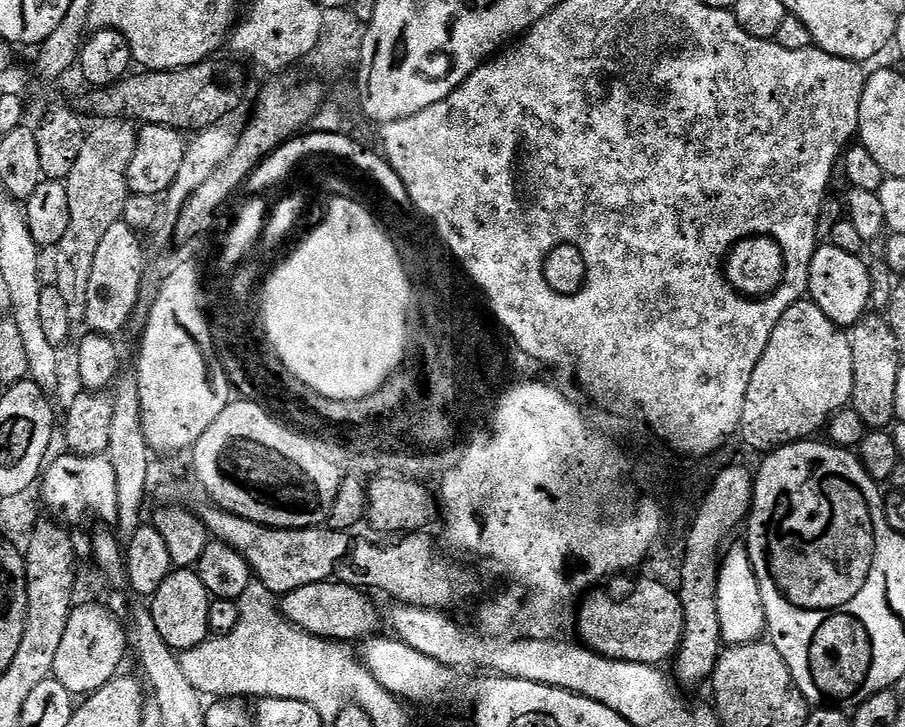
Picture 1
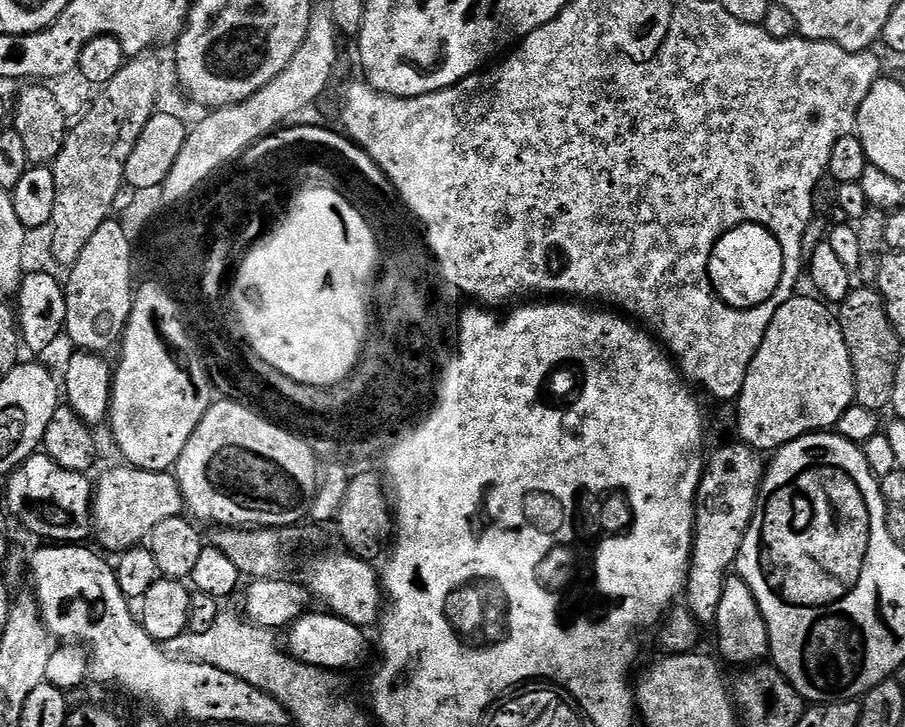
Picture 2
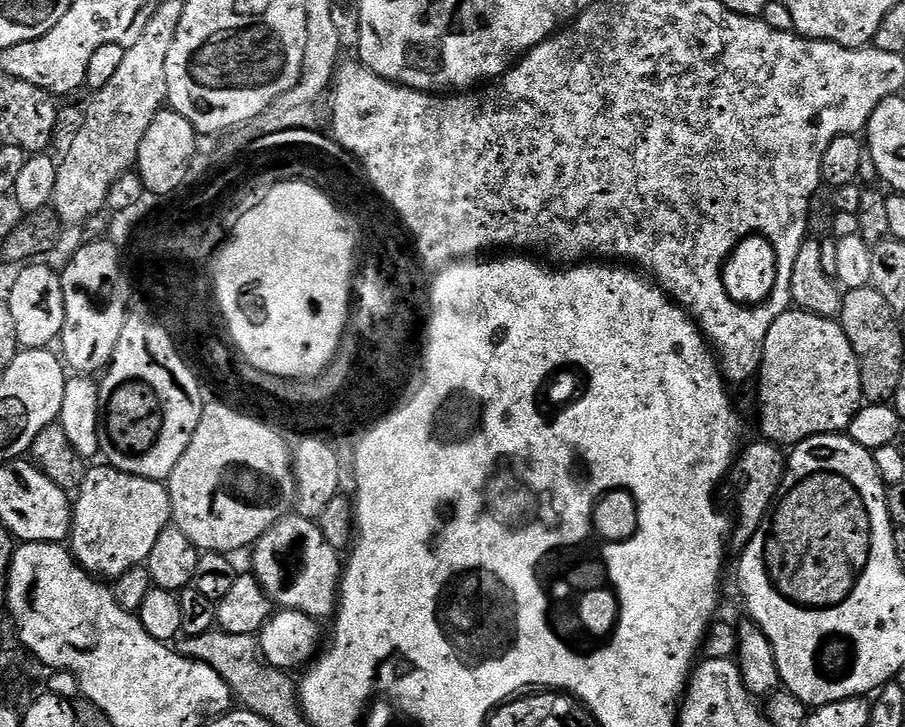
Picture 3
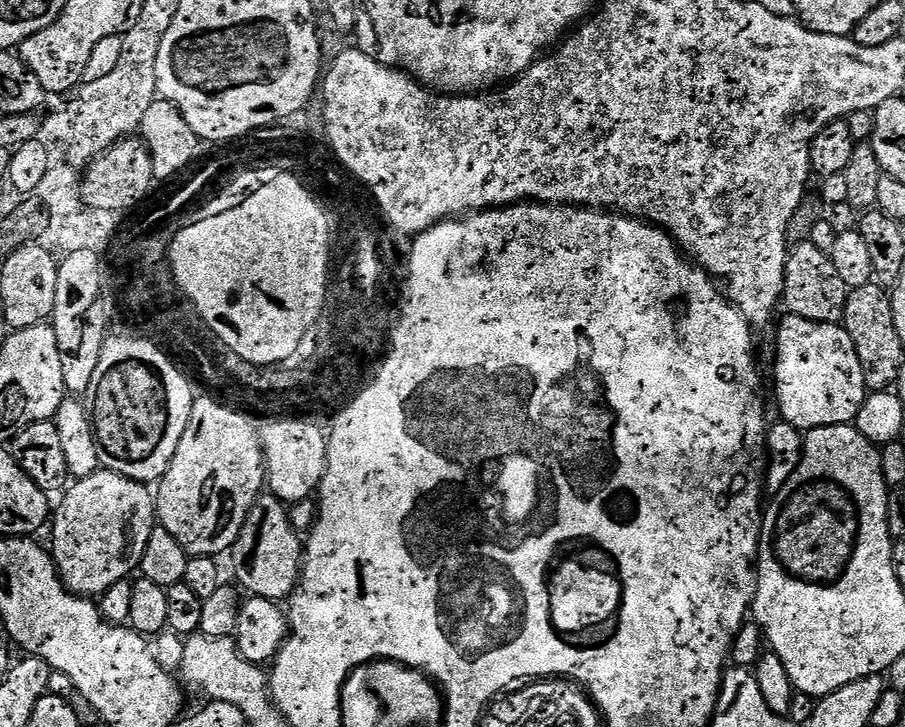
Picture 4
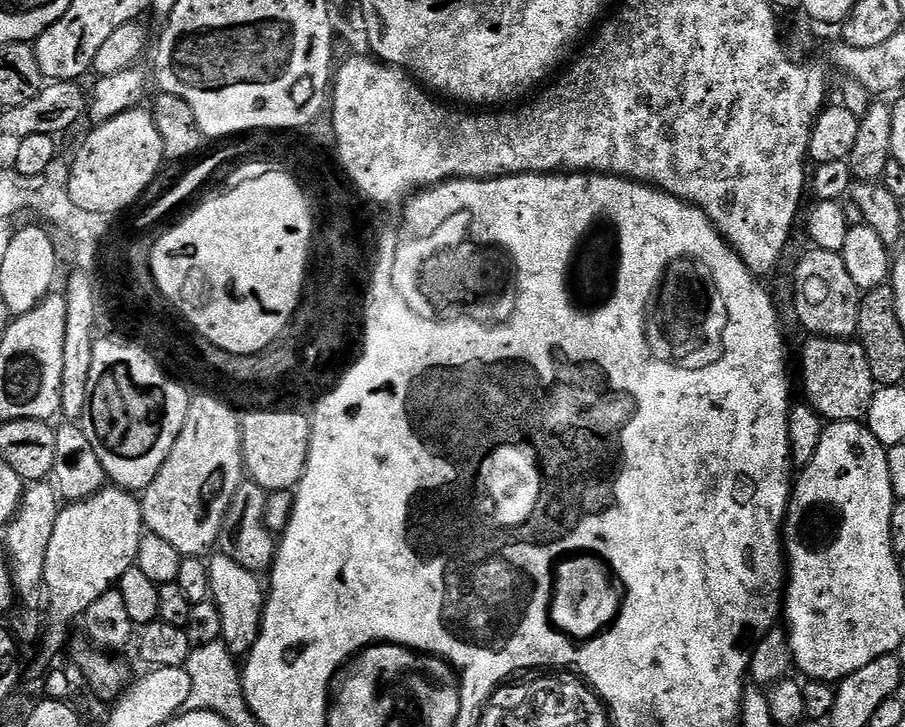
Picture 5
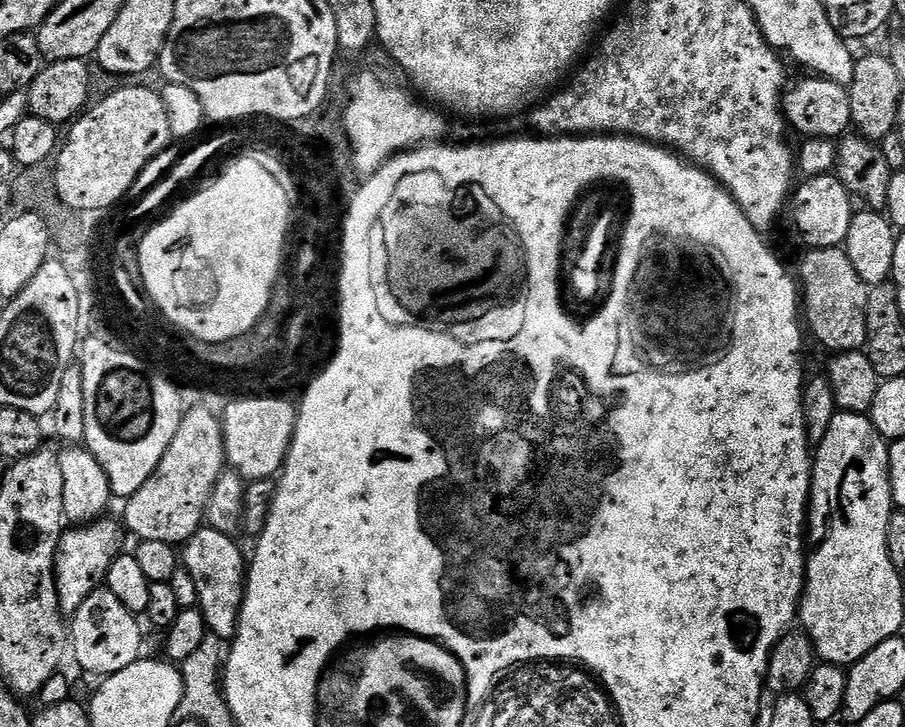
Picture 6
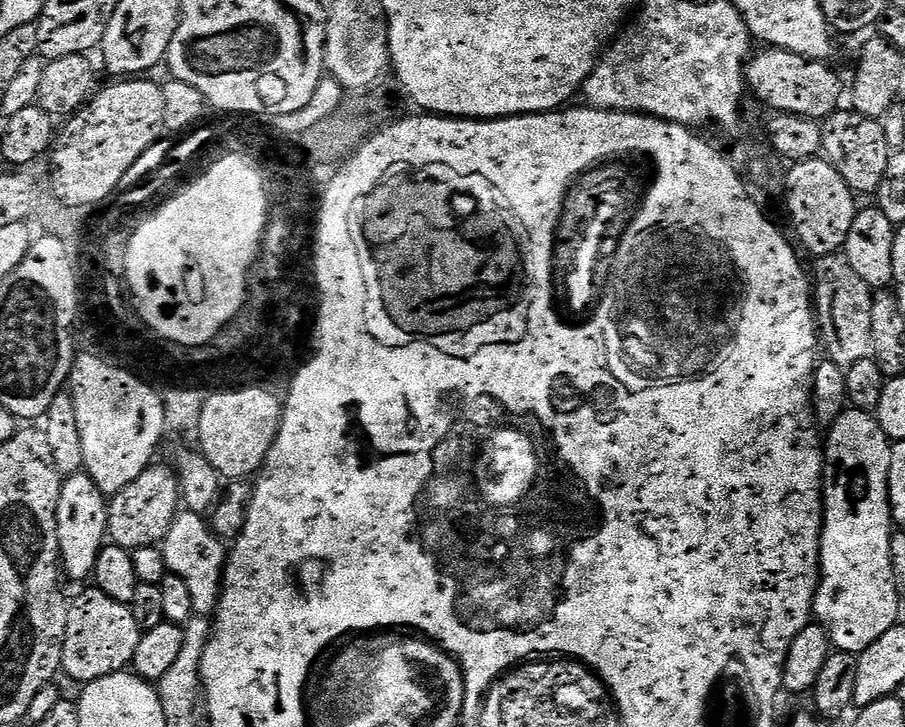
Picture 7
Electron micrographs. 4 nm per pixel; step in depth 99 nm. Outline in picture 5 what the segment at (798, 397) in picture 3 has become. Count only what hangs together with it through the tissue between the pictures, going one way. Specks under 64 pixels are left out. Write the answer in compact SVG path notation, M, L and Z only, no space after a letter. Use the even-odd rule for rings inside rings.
M817 336L808 341L809 344L804 348L804 357L800 360L800 368L804 371L804 392L808 395L805 396L807 403L828 422L863 421L867 417L872 395L878 387L870 374L864 347L858 342L826 336Z

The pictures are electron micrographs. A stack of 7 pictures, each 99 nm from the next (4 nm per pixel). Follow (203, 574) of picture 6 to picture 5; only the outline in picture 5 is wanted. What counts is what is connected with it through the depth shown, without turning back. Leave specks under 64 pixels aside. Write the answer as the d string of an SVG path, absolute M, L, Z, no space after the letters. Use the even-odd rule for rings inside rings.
M218 552L214 555L216 556L212 560L209 559L207 565L211 586L210 598L219 612L221 641L229 653L242 658L252 649L260 632L266 592L257 573L246 570L224 553Z

